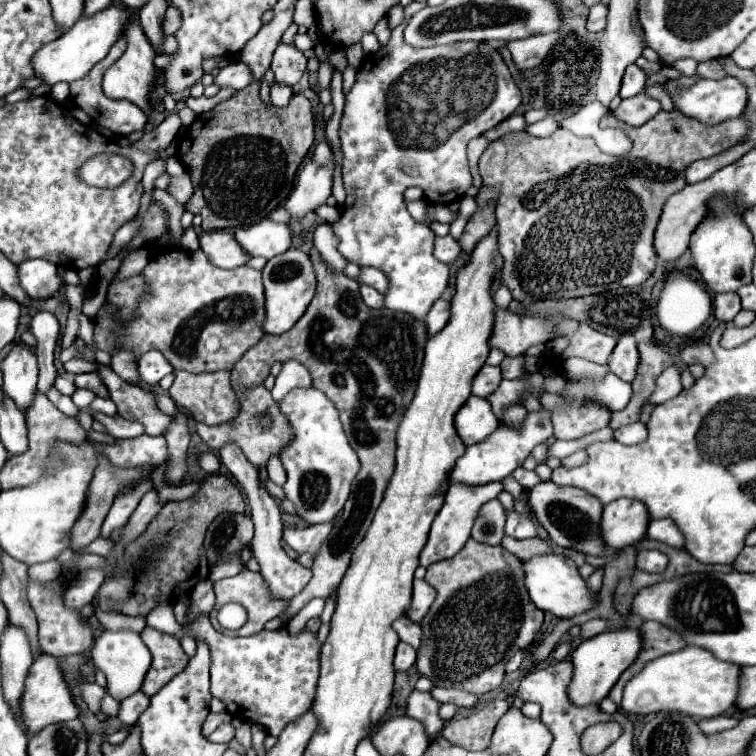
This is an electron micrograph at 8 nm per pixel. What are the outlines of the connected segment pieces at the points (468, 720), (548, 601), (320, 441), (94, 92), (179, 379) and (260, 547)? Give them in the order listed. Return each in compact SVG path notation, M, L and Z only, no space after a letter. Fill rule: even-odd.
M494 700L488 706L472 712L466 718L458 718L446 724L442 736L466 750L484 750L490 744L490 736L494 732L496 722L502 714L506 714L510 704L506 700Z
M544 554L544 556L532 556L530 560L522 562L524 568L524 586L536 604L536 608L544 612L552 612L558 618L570 618L580 612L586 612L594 606L596 594L590 592L584 584L584 580L578 574L576 564L560 554Z
M310 386L286 394L280 402L280 410L292 428L292 440L280 452L280 460L288 472L288 482L282 486L284 494L294 502L298 516L308 524L330 522L342 510L350 494L350 484L360 468L358 456L348 444L338 420L336 406L324 392Z
M120 38L120 40L110 48L108 56L106 56L104 60L100 60L84 78L80 78L80 80L76 80L76 82L70 82L70 98L74 100L74 104L76 104L78 108L82 108L96 124L108 128L108 130L114 132L114 134L130 134L130 132L136 132L136 130L144 130L144 124L146 124L146 116L142 114L142 110L140 110L136 104L132 104L132 102L128 102L128 100L110 100L110 98L106 98L104 92L102 92L102 76L104 76L104 70L106 70L108 66L112 66L112 64L122 56L124 50L126 50L126 38Z
M174 370L174 384L170 386L170 396L172 400L184 408L196 422L204 424L220 424L224 420L230 420L238 412L236 396L232 394L230 386L230 370L216 370L216 372L202 372L202 374L192 374L184 370Z
M228 444L220 450L220 458L222 458L222 462L226 460L226 468L232 472L232 476L238 480L238 484L246 492L246 498L248 498L248 504L250 504L250 516L252 516L252 522L254 522L254 528L256 528L254 538L252 538L252 552L254 552L254 558L260 564L260 574L268 582L270 594L276 596L276 598L284 598L284 600L294 598L308 584L312 572L308 568L304 568L302 564L298 564L296 560L292 560L280 544L282 520L280 520L280 506L278 506L276 498L270 496L268 490L262 488L260 478L258 478L258 470L252 468L250 460L242 454L240 448L236 448L234 444Z

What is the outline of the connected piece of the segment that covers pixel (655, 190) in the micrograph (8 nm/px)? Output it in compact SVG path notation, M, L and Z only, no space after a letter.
M612 110L606 112L606 116L602 118L600 122L600 128L622 128L634 142L634 148L630 154L622 156L622 158L614 158L614 156L608 156L604 154L596 142L592 138L578 138L574 136L570 130L566 128L558 128L552 136L548 138L534 138L526 132L510 132L498 140L494 140L482 154L480 158L480 176L484 180L484 184L492 184L492 186L498 186L500 188L500 200L496 204L496 222L498 222L498 250L504 258L504 268L502 268L502 284L506 284L512 292L512 296L518 300L518 302L524 302L524 304L530 304L530 302L536 302L536 300L546 300L546 298L578 298L578 296L588 296L588 294L598 294L600 288L626 288L626 286L638 286L642 282L646 282L650 278L650 274L654 272L656 268L656 250L654 250L654 232L656 232L656 226L658 226L658 220L662 216L662 208L664 208L664 202L680 192L684 186L686 186L686 168L688 164L700 160L700 158L708 158L708 156L714 156L714 154L720 154L724 152L724 148L732 148L732 144L736 144L736 140L740 140L740 136L744 136L744 132L748 130L748 122L742 120L742 118L736 118L736 120L726 120L724 124L718 124L716 128L704 128L698 120L692 120L688 116L682 116L678 110L672 110L672 112L666 112L666 110L660 110L654 118L650 118L646 124L642 126L628 126L624 122L620 122Z

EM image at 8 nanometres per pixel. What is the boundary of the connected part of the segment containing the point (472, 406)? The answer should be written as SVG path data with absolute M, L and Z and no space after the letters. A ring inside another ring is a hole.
M476 396L468 398L468 402L458 410L454 422L458 436L466 446L482 442L498 428L498 420L492 412L490 402L486 398L476 398Z

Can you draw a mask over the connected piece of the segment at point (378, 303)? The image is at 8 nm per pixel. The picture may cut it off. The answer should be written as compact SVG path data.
M360 284L360 294L362 294L362 300L366 306L370 306L370 308L382 308L384 306L384 296L380 292L376 292L372 286Z

